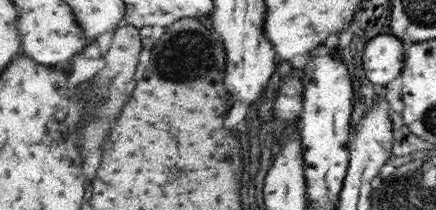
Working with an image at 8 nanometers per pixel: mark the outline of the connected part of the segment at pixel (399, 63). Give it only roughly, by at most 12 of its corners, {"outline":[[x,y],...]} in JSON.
{"outline":[[389,31],[370,39],[362,66],[386,86],[405,70],[404,44]]}

